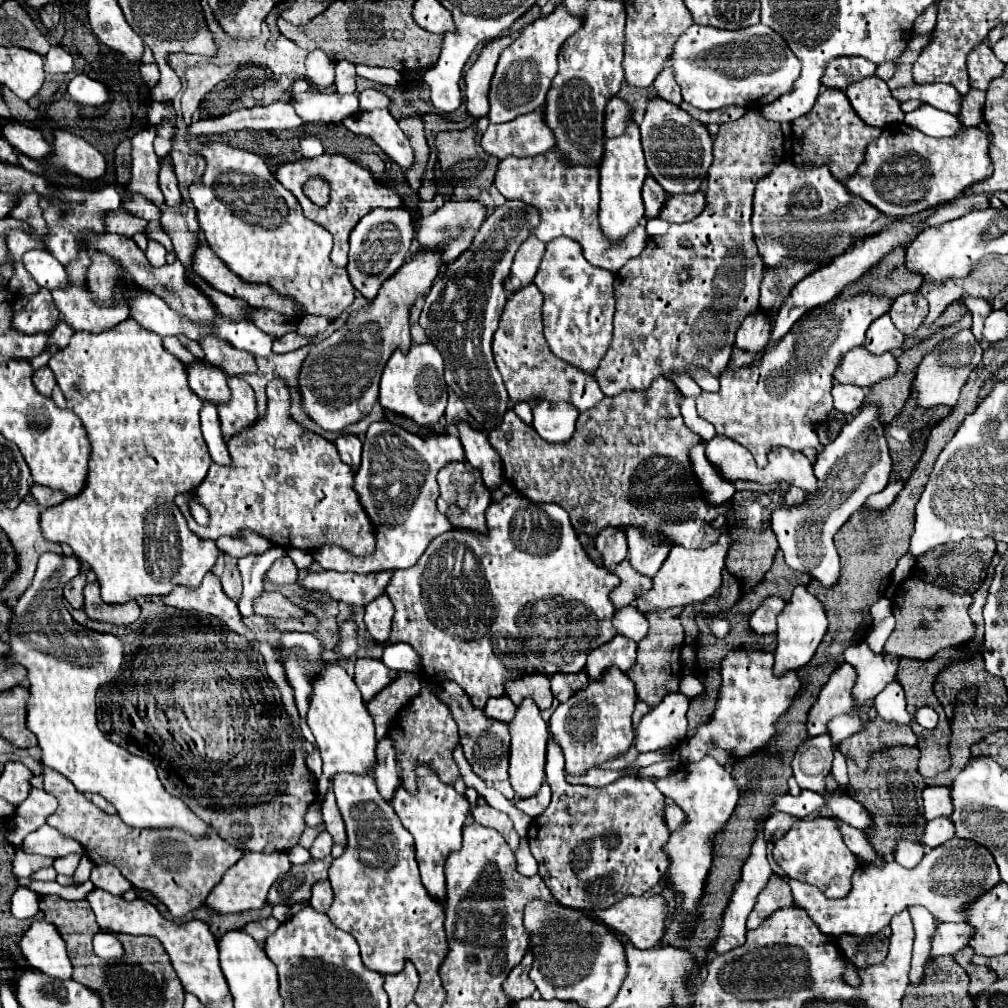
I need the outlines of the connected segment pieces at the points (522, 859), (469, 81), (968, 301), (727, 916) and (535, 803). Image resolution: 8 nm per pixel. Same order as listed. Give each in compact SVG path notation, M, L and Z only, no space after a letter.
M521 838L521 844L515 850L515 856L517 856L517 870L519 870L519 874L523 874L523 876L535 876L537 874L537 862L531 858L527 838Z
M501 36L489 42L483 52L479 54L477 62L465 72L465 104L467 114L475 120L487 116L489 104L487 104L487 92L489 82L495 70L495 64L499 60L499 54L513 42L511 36Z
M970 296L964 298L964 303L969 312L972 314L973 322L971 331L973 332L975 338L979 340L979 344L981 344L983 348L993 346L993 342L987 342L987 340L983 338L985 318L993 311L991 304L985 299Z
M759 828L759 836L751 848L751 856L747 858L747 862L743 864L743 874L741 874L741 880L735 884L733 888L733 896L729 900L729 906L723 914L723 926L721 926L721 932L719 932L719 940L715 944L715 952L729 952L737 946L743 946L745 944L745 934L747 934L747 928L745 928L745 922L747 922L747 916L749 912L753 910L753 904L755 904L755 898L757 894L765 888L765 884L769 882L773 870L769 866L769 860L767 860L767 854L765 854L765 848L767 848L767 842L763 838L763 830Z
M545 782L545 784L541 786L541 792L537 792L533 798L517 800L515 806L517 806L519 810L523 810L529 818L535 818L535 816L539 816L539 814L547 808L547 798L549 798L549 784Z

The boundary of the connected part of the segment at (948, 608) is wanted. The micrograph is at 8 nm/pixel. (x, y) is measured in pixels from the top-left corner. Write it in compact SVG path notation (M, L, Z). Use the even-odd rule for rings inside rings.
M919 578L903 580L893 598L893 616L897 626L885 642L885 652L897 654L899 658L905 656L915 660L929 660L943 648L965 644L973 638L973 622L967 614L969 604L971 596L955 596L949 590ZM921 622L925 622L925 626Z

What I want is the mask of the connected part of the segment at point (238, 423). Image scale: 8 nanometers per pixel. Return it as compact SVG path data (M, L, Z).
M229 378L229 390L231 390L231 400L221 402L217 412L221 420L221 430L225 438L245 430L257 420L257 410L255 410L255 396L253 388L243 380L243 378Z

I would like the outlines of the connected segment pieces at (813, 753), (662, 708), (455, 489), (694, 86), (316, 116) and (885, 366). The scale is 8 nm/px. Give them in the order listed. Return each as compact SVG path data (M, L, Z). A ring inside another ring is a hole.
M827 734L807 738L795 752L791 762L793 776L801 788L829 794L825 788L825 774L831 770L833 762L833 742Z
M667 694L657 708L643 716L635 738L637 750L649 752L669 746L675 748L683 742L687 734L687 708L689 698L683 694Z
M449 462L437 474L437 482L439 482L439 498L437 498L439 512L443 512L455 528L467 528L485 534L487 532L485 510L491 504L491 492L481 482L481 474L477 474L477 470L469 466L469 462Z
M693 24L679 36L671 58L675 80L681 86L685 100L681 102L681 108L701 124L725 124L741 118L745 108L759 108L775 102L779 96L793 88L793 82L801 72L801 64L785 40L763 24L741 30L717 30L711 26Z
M303 92L293 98L297 114L305 122L341 122L358 111L358 95Z
M867 348L849 350L841 366L833 372L833 378L841 384L855 384L861 388L871 388L877 382L897 374L897 358L893 354L875 356Z

